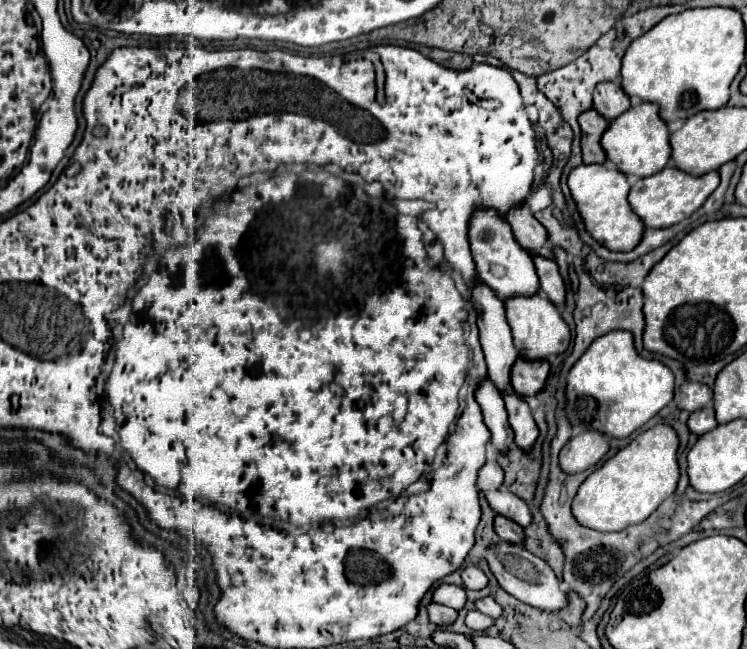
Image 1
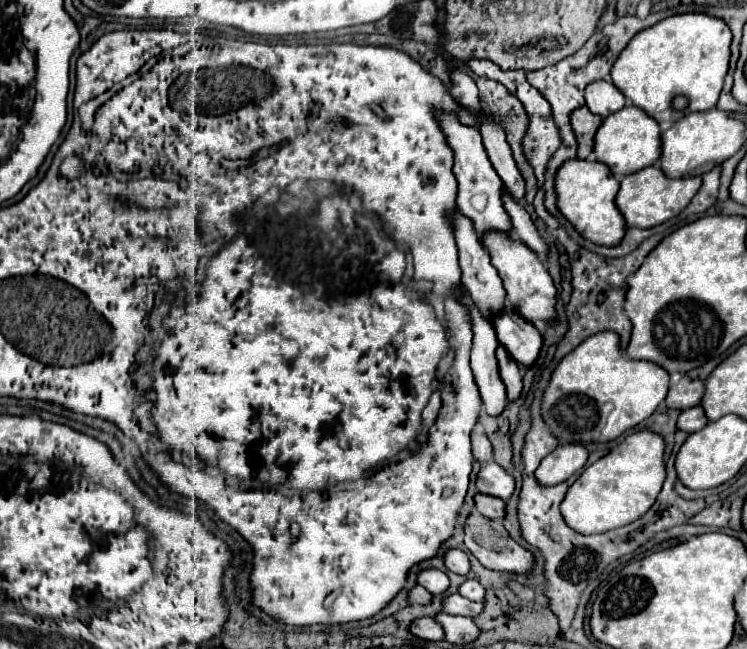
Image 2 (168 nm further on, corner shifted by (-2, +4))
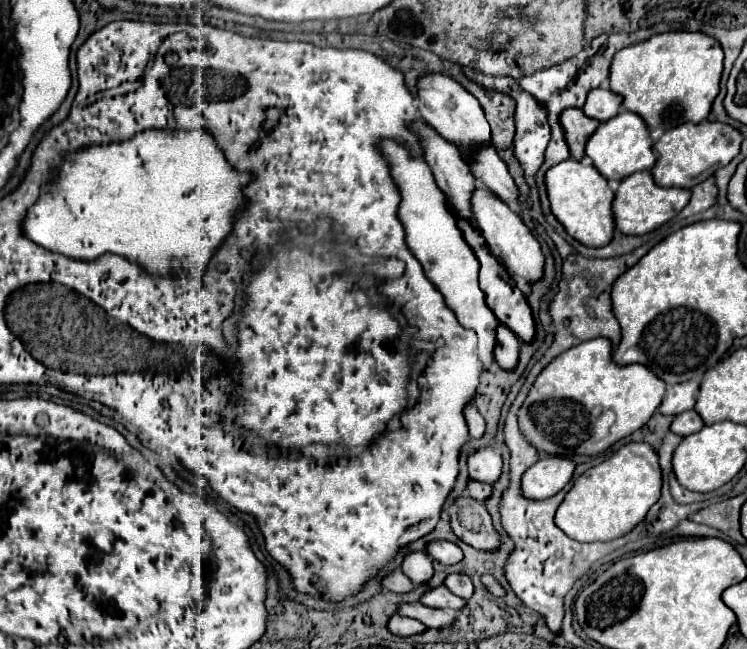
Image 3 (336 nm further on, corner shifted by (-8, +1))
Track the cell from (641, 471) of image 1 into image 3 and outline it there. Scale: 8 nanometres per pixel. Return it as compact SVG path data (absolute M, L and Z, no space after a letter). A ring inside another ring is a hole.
M628 443L600 465L582 473L560 503L554 523L580 543L612 541L632 531L660 499L662 473L658 455L648 443Z

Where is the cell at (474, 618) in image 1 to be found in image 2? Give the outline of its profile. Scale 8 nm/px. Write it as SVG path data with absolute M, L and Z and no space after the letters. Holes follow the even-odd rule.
M450 594L450 596L444 600L444 612L452 614L452 616L476 618L482 610L484 610L484 604L466 600L464 596L458 596L458 594Z

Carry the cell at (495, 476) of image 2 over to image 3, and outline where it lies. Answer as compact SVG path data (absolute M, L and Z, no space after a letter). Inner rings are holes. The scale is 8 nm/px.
M482 447L468 457L466 465L468 465L468 475L472 479L494 483L502 471L502 457L492 447Z

